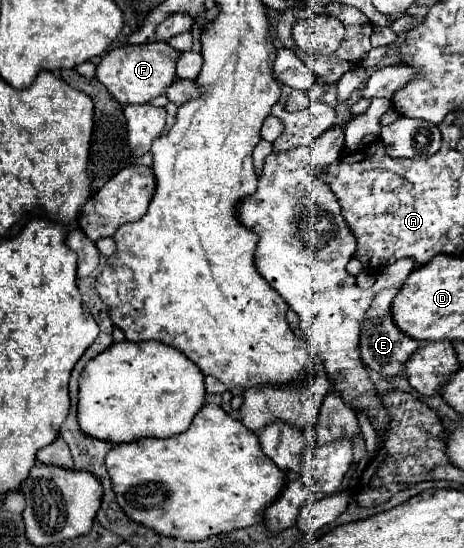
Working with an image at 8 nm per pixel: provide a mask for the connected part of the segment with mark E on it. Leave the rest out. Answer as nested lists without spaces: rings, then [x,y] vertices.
[[[386,288],[386,290],[380,290],[372,298],[370,310],[366,312],[366,320],[362,322],[362,330],[360,330],[362,362],[366,366],[370,366],[372,370],[376,370],[380,374],[388,374],[388,376],[396,376],[398,372],[402,372],[406,358],[422,346],[422,342],[414,342],[414,338],[406,338],[406,334],[402,334],[402,330],[398,330],[398,326],[392,318],[392,300],[394,300],[396,292],[398,292],[398,288]]]

